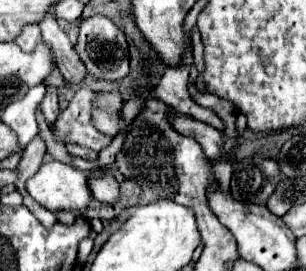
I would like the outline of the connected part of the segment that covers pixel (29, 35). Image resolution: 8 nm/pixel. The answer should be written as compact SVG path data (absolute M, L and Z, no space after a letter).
M26 25L22 35L16 39L16 45L24 51L34 51L36 49L36 43L42 41L42 33L40 33L40 27L38 25Z

